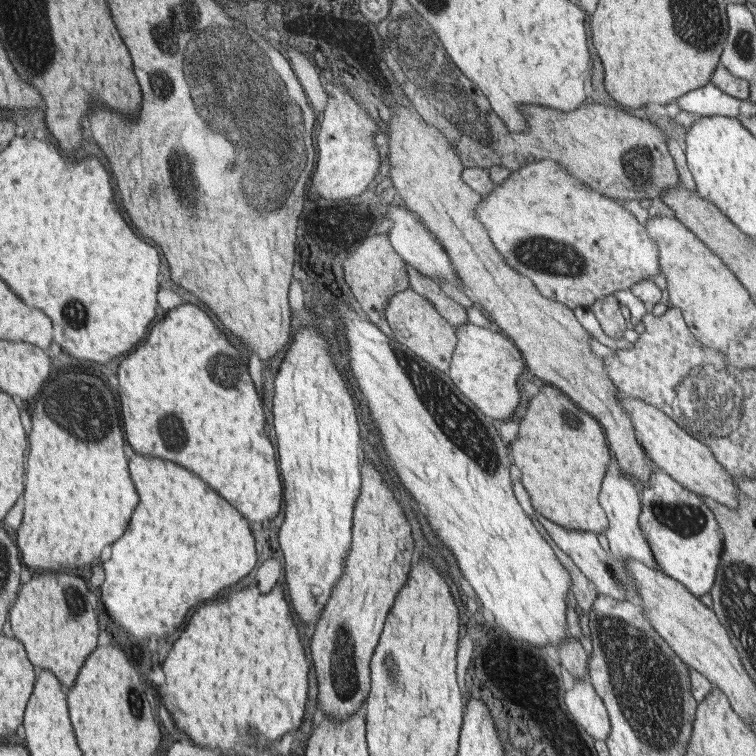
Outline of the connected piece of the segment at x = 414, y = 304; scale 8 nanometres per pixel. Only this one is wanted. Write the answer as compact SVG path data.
M408 288L396 293L391 298L384 315L386 315L393 336L398 342L407 346L422 361L430 363L431 366L438 368L440 371L448 372L450 370L451 361L458 344L456 330L439 313L436 306L432 305L432 301L428 301L424 295L416 293L414 289Z

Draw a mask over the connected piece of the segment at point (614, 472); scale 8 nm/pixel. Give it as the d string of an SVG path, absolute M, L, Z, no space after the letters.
M616 462L609 466L605 473L606 476L599 493L599 503L605 510L609 520L606 538L614 558L623 567L624 562L628 562L632 558L632 560L638 560L650 568L656 568L657 562L654 560L654 554L650 550L650 545L648 545L644 533L640 530L639 516L642 506L640 506L641 503L636 490L637 482L634 482L630 476L626 476L624 472L621 472Z

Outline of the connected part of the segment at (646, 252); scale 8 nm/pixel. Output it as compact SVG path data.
M554 159L544 160L544 162L528 163L528 166L520 167L514 173L510 174L500 186L496 186L488 196L483 196L483 202L476 206L476 217L480 219L482 225L491 235L492 242L495 243L496 249L504 250L504 261L512 266L514 270L520 270L520 274L528 274L528 278L535 282L540 294L552 299L556 302L564 303L566 306L578 308L578 306L590 307L595 300L602 296L614 295L618 290L631 290L634 284L642 280L649 280L650 276L660 274L660 261L658 261L658 245L656 241L648 235L644 223L640 223L634 214L630 213L626 208L622 207L622 203L614 202L602 194L598 194L596 190L592 190L586 186L576 176L572 176L564 166L557 163Z

